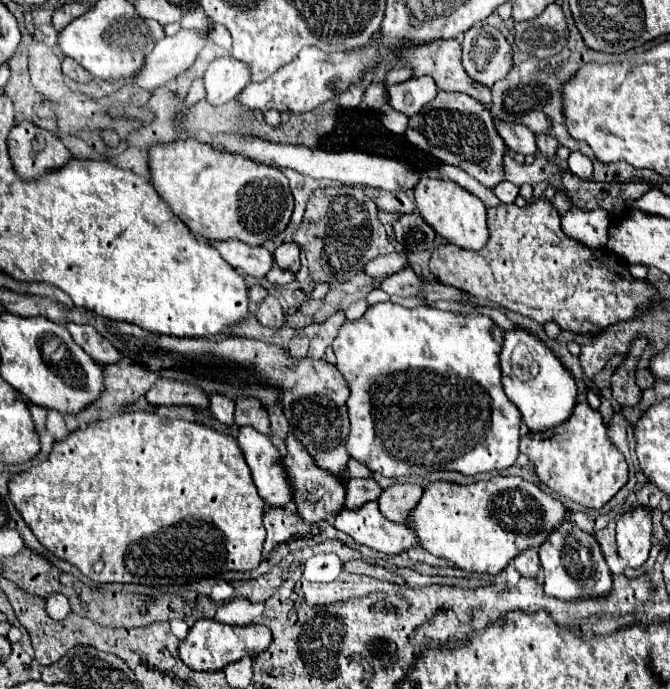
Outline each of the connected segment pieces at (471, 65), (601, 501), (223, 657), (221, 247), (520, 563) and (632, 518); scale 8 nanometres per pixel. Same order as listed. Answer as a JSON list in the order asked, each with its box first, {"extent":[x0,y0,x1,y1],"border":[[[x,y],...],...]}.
[{"extent":[462,24,512,86],"border":[[[474,24],[462,38],[462,64],[468,76],[484,86],[502,80],[512,68],[512,48],[506,38],[488,24]]]},{"extent":[520,402,628,508],"border":[[[578,402],[572,416],[558,428],[520,438],[520,452],[530,458],[548,488],[586,508],[602,508],[628,482],[628,464],[610,442],[600,412],[592,410],[588,402]]]},{"extent":[178,618,272,670],"border":[[[202,618],[198,620],[190,630],[188,636],[180,642],[178,652],[180,658],[186,666],[190,666],[192,670],[222,670],[226,664],[230,662],[238,662],[244,656],[258,656],[262,650],[268,648],[268,644],[272,642],[272,634],[266,626],[260,624],[248,624],[248,626],[228,626],[222,624],[218,620],[210,620],[210,618]]]},{"extent":[210,240,274,278],"border":[[[210,240],[210,244],[232,268],[242,270],[248,276],[264,278],[274,266],[272,254],[264,246],[248,246],[240,240]]]},{"extent":[512,550,540,578],"border":[[[526,550],[520,556],[516,556],[516,560],[512,562],[512,566],[526,578],[534,578],[540,570],[540,560],[538,560],[538,550]]]},{"extent":[616,506,652,568],"border":[[[638,506],[628,510],[616,524],[618,556],[626,560],[630,568],[640,568],[652,548],[652,512],[650,508]]]}]

